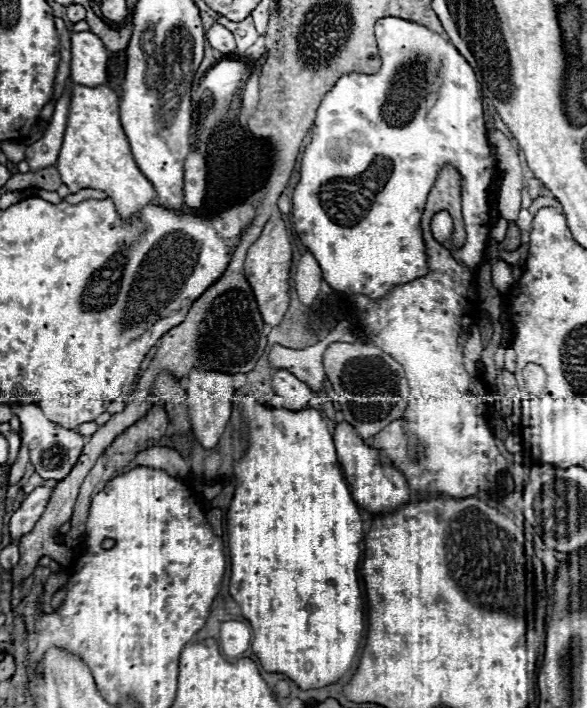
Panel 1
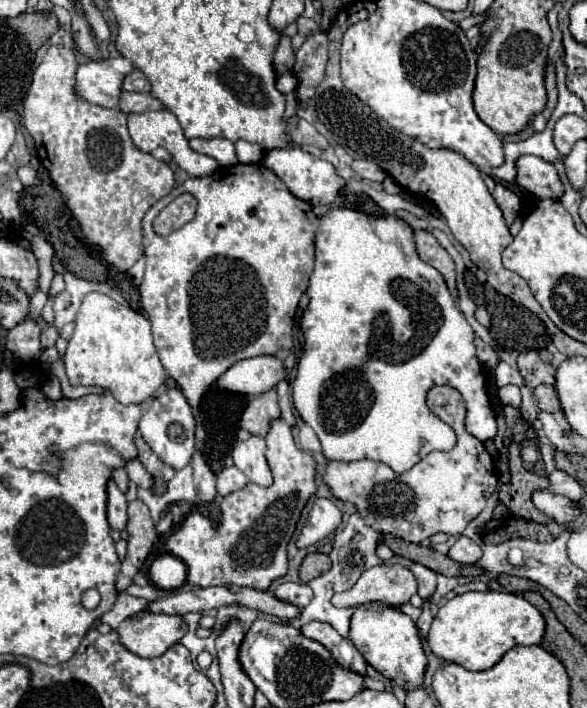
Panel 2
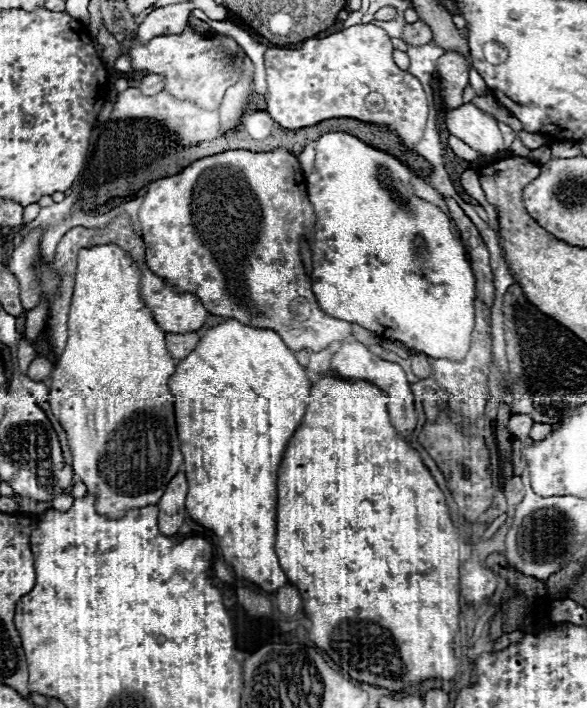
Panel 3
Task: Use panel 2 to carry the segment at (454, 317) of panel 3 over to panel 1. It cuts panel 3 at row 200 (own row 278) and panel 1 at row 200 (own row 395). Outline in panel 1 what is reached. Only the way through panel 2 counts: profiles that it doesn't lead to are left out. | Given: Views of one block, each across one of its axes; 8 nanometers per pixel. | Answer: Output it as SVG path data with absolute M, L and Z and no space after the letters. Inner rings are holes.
M388 16L388 18L382 18L382 20L376 22L376 42L378 42L378 50L380 50L380 56L382 56L382 68L380 68L380 72L376 72L376 74L372 74L372 76L368 76L368 74L358 74L358 72L346 74L346 76L342 76L342 78L336 82L336 86L324 96L324 100L322 100L322 104L320 104L320 108L318 108L318 114L316 114L314 128L312 128L312 132L314 132L314 134L312 134L312 140L310 140L310 144L306 146L306 152L304 152L304 158L302 158L300 182L298 182L298 186L294 188L294 196L292 196L292 204L294 204L294 228L296 228L296 232L298 232L300 240L302 240L302 244L304 244L308 250L312 250L312 254L316 254L316 260L318 260L320 266L322 266L324 280L326 280L334 290L338 290L338 292L344 292L344 294L348 294L348 296L352 296L352 294L364 294L364 296L368 296L368 298L384 298L384 294L388 294L388 290L392 290L392 286L396 286L396 284L402 286L404 282L410 282L412 278L422 278L424 274L428 274L428 256L422 238L420 218L422 218L422 212L424 212L426 196L430 194L432 184L434 184L434 180L436 180L436 176L438 176L438 172L442 170L444 164L450 164L452 168L456 168L458 174L460 174L460 178L462 178L462 214L464 214L464 226L466 226L466 242L464 242L464 246L462 246L460 250L456 250L456 258L460 258L460 262L464 262L464 266L468 266L470 270L474 270L476 266L479 266L484 259L485 246L490 234L490 226L487 224L489 222L489 215L486 188L490 186L490 180L493 180L492 174L494 174L494 170L496 170L496 160L494 160L494 156L492 156L492 152L490 152L490 144L488 144L488 140L486 140L486 126L484 126L484 124L486 124L486 118L484 118L484 108L482 108L480 84L478 84L478 80L476 80L476 76L474 76L474 70L472 70L472 68L468 66L468 62L460 56L460 52L452 46L452 42L446 40L446 38L442 38L442 36L438 36L436 32L432 32L432 30L428 30L428 28L424 28L424 26L420 26L420 24L414 24L414 22L408 22L408 20L402 20L402 18L394 18L394 16Z

